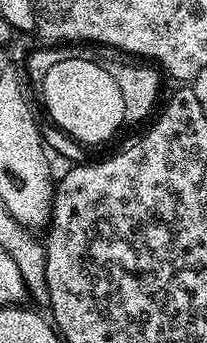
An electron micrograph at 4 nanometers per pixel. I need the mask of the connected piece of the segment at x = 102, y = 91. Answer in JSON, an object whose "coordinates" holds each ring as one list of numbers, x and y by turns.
{"coordinates":[[71,56,68,60,59,60,56,64,46,65,47,73,41,81,43,88,43,104,51,115,51,120,56,129,72,136,84,146,90,144,103,144,119,127,125,124,125,102,121,99,121,89,117,82,113,82,113,74,102,63,95,60,82,60,79,56]]}

